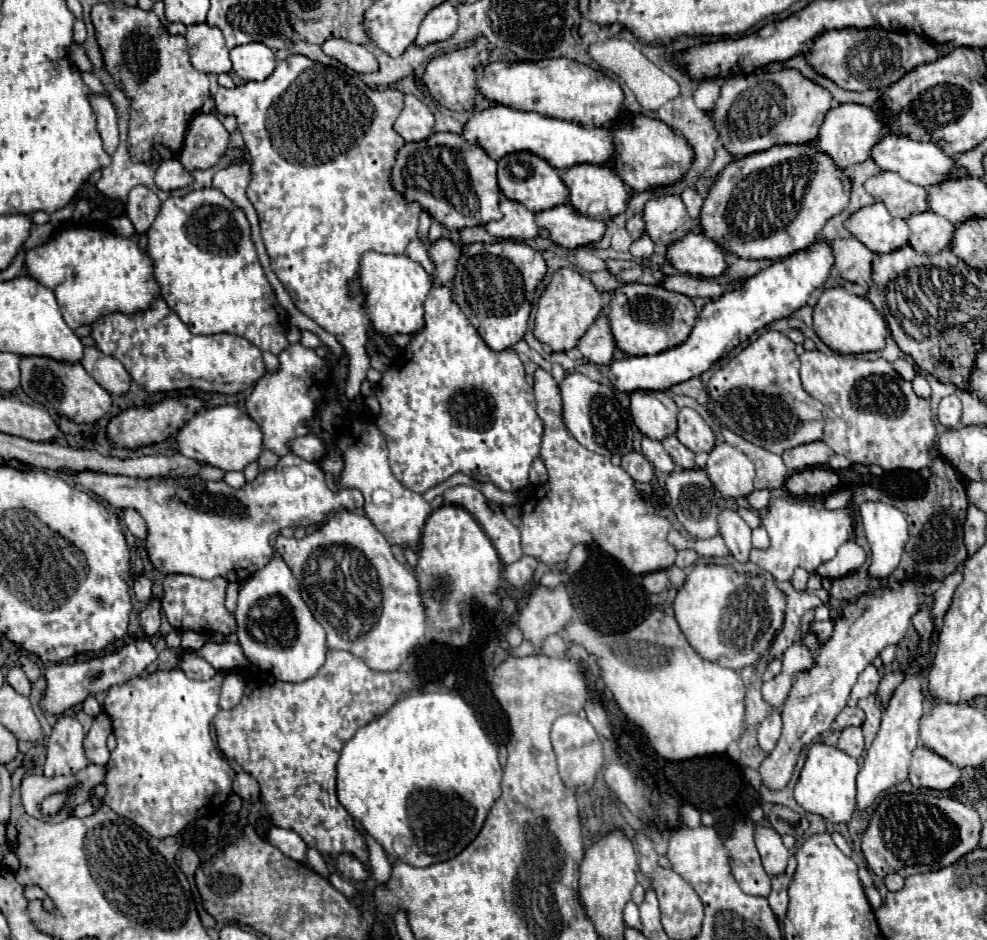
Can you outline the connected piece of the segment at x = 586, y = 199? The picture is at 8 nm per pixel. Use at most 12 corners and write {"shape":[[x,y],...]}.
{"shape":[[578,164],[562,172],[570,204],[610,220],[628,206],[630,188],[614,168]]}

